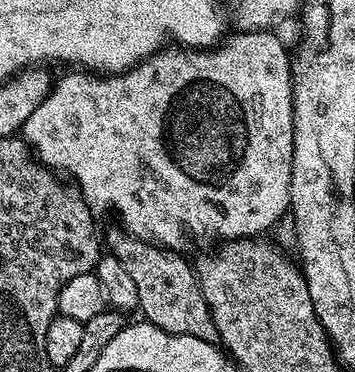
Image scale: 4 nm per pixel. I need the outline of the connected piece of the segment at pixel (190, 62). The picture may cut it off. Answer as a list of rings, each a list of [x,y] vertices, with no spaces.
[[[268,29],[247,31],[245,33],[237,32],[233,36],[234,38],[226,37],[224,41],[212,48],[162,48],[156,54],[152,54],[150,58],[145,59],[144,62],[139,63],[138,66],[132,66],[130,70],[125,70],[121,74],[102,76],[96,72],[69,72],[73,74],[65,74],[62,78],[59,78],[50,89],[49,95],[43,100],[43,104],[39,104],[39,108],[35,108],[35,112],[31,112],[31,116],[27,116],[27,120],[19,131],[20,137],[27,143],[30,151],[32,151],[41,165],[48,166],[50,170],[60,172],[62,175],[70,174],[70,176],[65,176],[68,176],[75,183],[94,215],[102,216],[101,214],[107,213],[108,210],[114,210],[117,213],[118,220],[121,221],[118,223],[120,223],[123,229],[128,234],[133,234],[136,238],[143,239],[144,242],[156,242],[158,246],[164,246],[167,250],[180,251],[182,249],[181,245],[188,240],[189,234],[193,238],[221,238],[220,240],[252,238],[264,235],[266,233],[264,230],[271,229],[284,214],[286,217],[289,210],[291,164],[293,163],[293,68],[291,65],[291,54]]]

